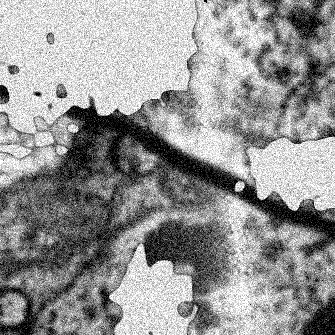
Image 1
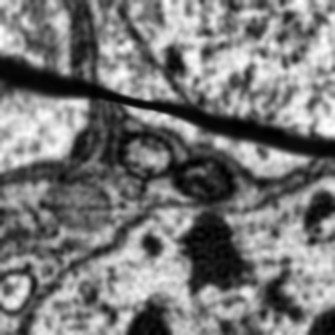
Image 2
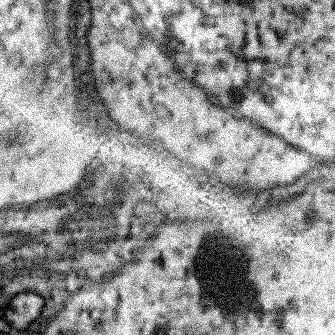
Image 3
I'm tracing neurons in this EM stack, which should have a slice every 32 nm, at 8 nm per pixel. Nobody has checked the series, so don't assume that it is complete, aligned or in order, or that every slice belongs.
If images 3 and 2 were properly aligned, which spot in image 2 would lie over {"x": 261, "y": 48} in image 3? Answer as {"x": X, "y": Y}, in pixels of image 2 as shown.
{"x": 267, "y": 78}

